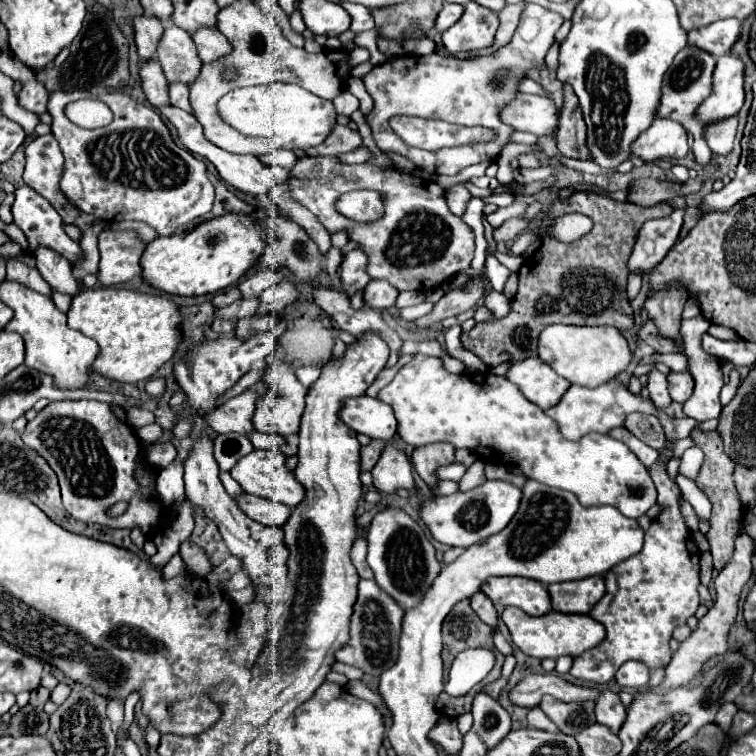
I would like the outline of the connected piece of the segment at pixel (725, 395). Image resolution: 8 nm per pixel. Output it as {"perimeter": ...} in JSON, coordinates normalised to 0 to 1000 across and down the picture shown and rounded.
{"perimeter":[[[968,488],[968,491],[966,491],[966,507],[960,507],[960,509],[958,509],[958,517],[952,520],[952,533],[955,533],[955,538],[971,525],[974,515],[976,515],[976,491]]]}

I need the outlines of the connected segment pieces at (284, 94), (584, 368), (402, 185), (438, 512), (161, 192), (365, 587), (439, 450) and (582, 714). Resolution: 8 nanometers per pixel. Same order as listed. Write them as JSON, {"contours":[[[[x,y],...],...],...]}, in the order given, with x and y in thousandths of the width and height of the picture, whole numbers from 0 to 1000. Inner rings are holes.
{"contours":[[[[357,110],[344,115],[310,118],[288,134],[288,152],[320,179],[357,181],[368,179],[376,184],[376,197],[407,197],[423,192],[437,177],[443,163],[439,134],[407,123],[405,118],[384,110]],[[320,126],[328,126],[325,131]]],[[[728,430],[714,443],[714,475],[730,483],[735,493],[741,493],[746,501],[772,509],[772,512],[788,512],[796,509],[812,499],[817,499],[836,478],[836,464],[831,459],[831,451],[825,443],[807,430]]],[[[399,208],[384,226],[384,250],[386,261],[407,274],[421,292],[434,303],[434,308],[444,308],[458,303],[463,316],[474,319],[476,329],[487,335],[487,361],[492,369],[511,369],[526,385],[569,385],[582,380],[587,372],[601,366],[608,358],[622,356],[627,340],[627,308],[624,303],[603,284],[595,282],[585,247],[569,239],[558,239],[556,234],[542,234],[526,224],[500,224],[487,216],[479,218],[452,218],[444,208]],[[463,253],[503,253],[508,255],[508,284],[492,295],[474,295],[444,279],[444,266],[450,258]]],[[[643,636],[640,642],[619,649],[601,652],[593,657],[571,657],[558,668],[558,689],[566,694],[577,716],[598,724],[622,724],[635,713],[651,710],[664,702],[675,687],[683,681],[690,660],[690,647],[675,636]]],[[[71,120],[63,136],[63,149],[71,157],[69,179],[79,189],[79,197],[87,210],[79,250],[95,269],[101,269],[103,276],[108,276],[111,282],[122,282],[135,292],[190,292],[201,298],[209,311],[228,311],[235,300],[251,295],[265,284],[272,284],[280,276],[283,245],[275,237],[275,224],[270,213],[259,210],[251,200],[235,194],[228,187],[225,173],[204,144],[175,134],[167,123],[148,120],[138,128],[138,136],[151,149],[151,160],[135,171],[108,171],[93,163],[90,155],[85,155],[85,142],[93,134],[111,131],[116,126],[119,123],[111,120]]],[[[476,769],[474,771],[474,790],[468,798],[468,811],[463,816],[463,845],[460,853],[455,853],[444,872],[450,877],[466,880],[479,885],[487,893],[505,893],[511,885],[516,885],[526,872],[526,845],[532,837],[532,816],[534,808],[524,803],[524,795],[519,790],[511,790],[508,782],[495,769]]],[[[566,586],[566,589],[556,589],[548,591],[545,597],[545,615],[553,623],[553,628],[569,642],[574,644],[579,639],[574,623],[582,615],[598,612],[601,610],[601,589],[598,586]]],[[[728,919],[717,922],[712,933],[743,970],[762,972],[767,964],[775,964],[778,959],[788,956],[786,951],[786,927],[770,927],[770,930],[746,930]]]]}

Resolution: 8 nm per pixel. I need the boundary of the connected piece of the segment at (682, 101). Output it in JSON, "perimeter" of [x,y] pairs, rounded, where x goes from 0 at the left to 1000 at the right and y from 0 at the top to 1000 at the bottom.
{"perimeter":[[[913,60],[907,65],[902,65],[889,89],[881,94],[878,99],[878,112],[876,112],[876,128],[868,144],[870,157],[889,157],[897,160],[910,176],[918,179],[918,190],[915,201],[919,213],[926,218],[935,218],[942,209],[942,202],[929,181],[929,167],[921,165],[921,160],[915,160],[915,149],[921,147],[921,139],[926,139],[926,134],[931,134],[931,128],[937,128],[937,123],[942,120],[942,91],[947,86],[944,75],[937,75],[937,70],[926,67],[926,65],[915,65]]]}

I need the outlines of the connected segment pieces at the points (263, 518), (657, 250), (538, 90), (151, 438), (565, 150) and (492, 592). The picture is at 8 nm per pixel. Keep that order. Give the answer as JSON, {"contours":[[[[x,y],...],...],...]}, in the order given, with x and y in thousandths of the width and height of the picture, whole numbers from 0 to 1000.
{"contours":[[[[320,652],[312,657],[312,665],[317,676],[323,676],[325,684],[331,684],[339,692],[354,694],[354,697],[373,697],[378,687],[384,684],[384,673],[365,668],[362,663],[349,663],[349,657],[336,657],[331,652]]],[[[892,276],[886,287],[854,292],[847,303],[839,332],[831,343],[833,361],[857,361],[892,327],[905,295],[905,276]]],[[[693,103],[689,106],[687,111],[687,120],[722,127],[721,120],[717,118],[717,115],[700,103]]],[[[209,560],[185,565],[185,570],[183,570],[183,578],[185,578],[185,583],[190,583],[190,586],[204,586],[212,575],[214,575],[214,565],[212,565]]],[[[746,115],[746,144],[741,152],[738,171],[738,200],[757,210],[783,210],[775,194],[775,163],[765,142],[765,128],[757,115]]],[[[646,763],[638,782],[653,800],[680,800],[698,813],[722,813],[730,808],[728,787],[720,771],[696,763]]]]}

